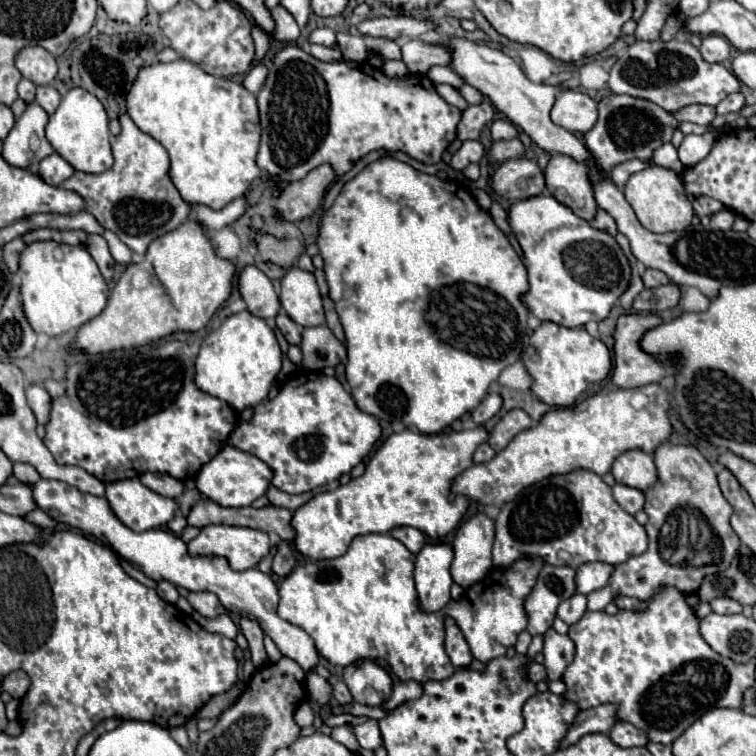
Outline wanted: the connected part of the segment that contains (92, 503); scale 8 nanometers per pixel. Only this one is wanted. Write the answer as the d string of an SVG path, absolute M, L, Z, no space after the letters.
M40 480L32 486L32 498L36 500L36 506L44 510L52 520L66 524L70 528L78 528L80 532L94 536L100 542L110 542L112 550L128 560L132 566L142 570L148 578L160 582L168 580L176 586L182 586L186 590L206 590L218 596L220 604L238 616L256 620L262 630L274 640L274 644L280 648L280 652L296 660L304 668L304 672L310 672L312 666L318 664L318 652L312 642L312 638L298 626L282 620L276 614L278 608L278 588L274 586L272 578L258 568L248 568L244 572L236 572L230 568L228 560L220 556L190 556L186 542L182 542L180 536L172 534L170 530L148 530L148 532L134 532L128 526L124 526L118 516L112 512L106 498L82 494L78 488L58 482L58 480Z

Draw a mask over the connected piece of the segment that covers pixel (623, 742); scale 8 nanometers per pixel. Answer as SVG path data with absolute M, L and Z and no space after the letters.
M618 722L610 730L610 738L612 738L612 742L616 742L622 748L646 746L650 742L648 736L644 736L644 732L640 732L640 728L636 728L634 724L628 724L628 722Z

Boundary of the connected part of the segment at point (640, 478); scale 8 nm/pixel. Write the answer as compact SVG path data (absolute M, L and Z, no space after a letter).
M628 450L616 458L612 474L618 484L646 492L656 482L656 464L652 454L646 454L642 450Z

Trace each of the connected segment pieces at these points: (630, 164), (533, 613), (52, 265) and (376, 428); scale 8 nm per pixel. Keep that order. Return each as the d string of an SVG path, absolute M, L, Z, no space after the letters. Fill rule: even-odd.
M628 160L628 162L624 162L624 164L618 164L618 166L612 170L610 180L612 180L612 184L616 184L616 186L622 190L624 184L628 182L630 174L640 172L640 170L644 170L646 166L650 166L650 164L646 164L646 162L642 162L642 160Z
M542 566L532 592L524 600L524 610L528 616L526 630L532 636L544 634L552 628L558 604L576 592L574 576L576 572L568 566Z
M32 242L20 256L20 300L34 332L60 336L80 328L106 306L108 284L84 248L56 242Z
M306 372L298 378L288 380L288 384L282 386L274 400L266 400L254 406L254 418L250 422L240 420L240 424L230 434L228 444L264 460L274 470L272 486L288 494L302 494L318 486L330 484L338 480L342 474L348 474L356 464L360 464L370 454L380 434L380 422L374 416L356 408L354 398L344 390L344 386L334 376L326 376L322 372ZM344 424L348 424L348 436L364 436L364 440L344 440Z

